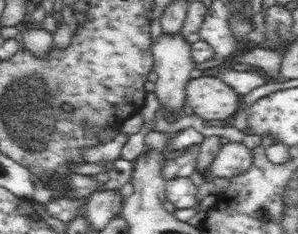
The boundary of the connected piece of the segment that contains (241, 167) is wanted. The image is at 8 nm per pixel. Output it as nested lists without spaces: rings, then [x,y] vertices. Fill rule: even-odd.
[[[243,142],[221,145],[221,149],[210,163],[208,170],[213,178],[233,179],[252,166],[251,151]]]

